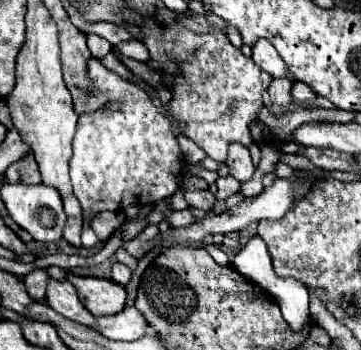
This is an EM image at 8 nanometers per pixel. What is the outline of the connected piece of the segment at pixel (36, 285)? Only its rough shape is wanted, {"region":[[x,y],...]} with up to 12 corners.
{"region":[[33,269],[23,283],[33,301],[45,299],[47,273]]}

